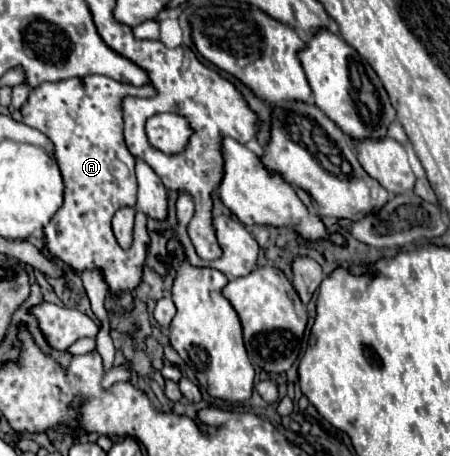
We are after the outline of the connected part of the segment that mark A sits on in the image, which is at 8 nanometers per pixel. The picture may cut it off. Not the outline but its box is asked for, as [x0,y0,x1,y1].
[22,75,156,297]

